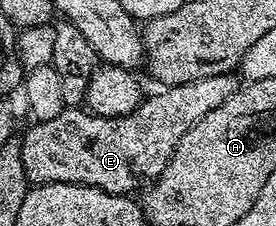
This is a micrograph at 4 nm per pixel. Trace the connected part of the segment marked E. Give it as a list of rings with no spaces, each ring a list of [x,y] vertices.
[[[229,73],[211,75],[207,79],[195,79],[191,83],[170,85],[162,88],[162,93],[153,93],[146,96],[131,111],[122,117],[97,117],[84,107],[67,107],[55,119],[47,119],[30,124],[30,129],[20,138],[22,147],[23,167],[26,168],[28,180],[43,185],[67,183],[68,185],[94,185],[96,189],[103,189],[108,193],[121,196],[133,193],[130,183],[138,184],[139,176],[156,179],[167,167],[179,139],[191,131],[191,127],[203,115],[215,111],[231,95],[237,92],[239,81]]]

